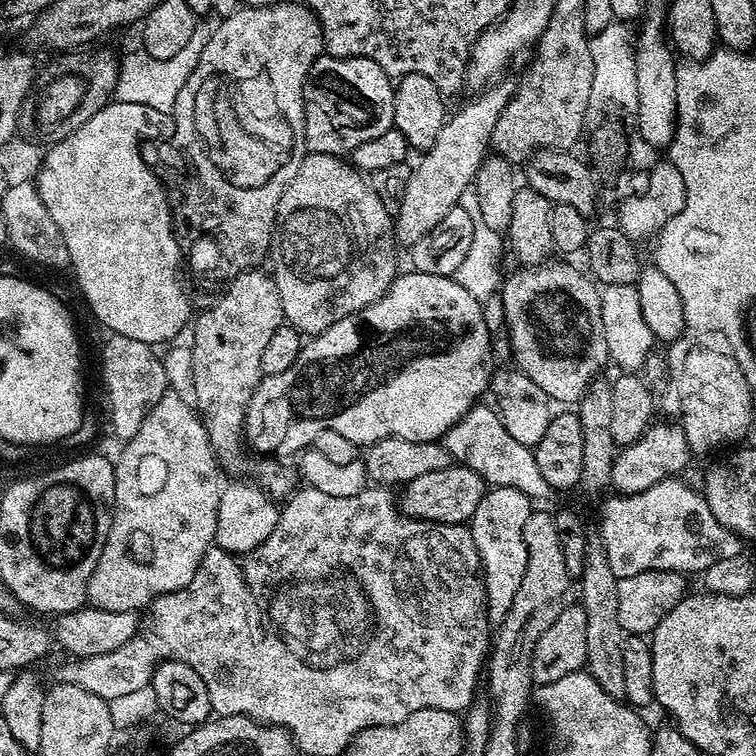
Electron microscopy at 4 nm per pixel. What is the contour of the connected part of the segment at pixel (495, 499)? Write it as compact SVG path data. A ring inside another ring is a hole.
M492 488L485 491L482 502L478 502L478 510L474 510L470 521L474 546L480 555L480 567L484 577L484 595L488 601L488 619L499 626L510 610L510 602L514 602L514 594L518 594L518 586L522 586L522 574L526 574L528 547L526 538L522 538L522 530L526 530L526 520L534 511L533 501L522 490L517 488Z

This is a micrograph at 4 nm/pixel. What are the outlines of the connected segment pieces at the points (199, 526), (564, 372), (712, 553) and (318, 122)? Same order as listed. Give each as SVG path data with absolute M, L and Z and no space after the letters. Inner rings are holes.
M171 390L165 392L159 402L149 407L148 416L142 422L142 430L138 430L138 434L134 434L134 438L127 440L121 448L124 449L120 452L120 461L117 459L114 464L116 481L114 482L114 502L112 503L112 525L106 534L106 542L100 546L100 554L97 556L96 565L90 574L87 603L91 607L110 612L136 612L140 610L140 607L143 609L145 606L151 605L157 596L164 596L168 592L177 592L185 588L194 578L202 558L209 548L213 547L216 538L216 523L218 522L218 502L222 491L222 483L220 484L222 469L216 456L212 453L208 435L199 415L193 408L186 406L186 402L182 402L178 398L178 394L174 394Z
M548 262L531 270L520 270L502 284L506 335L512 343L512 356L524 371L527 383L537 383L552 402L561 400L561 405L572 406L588 391L589 384L601 375L604 363L610 357L606 346L606 334L602 326L601 289L583 271L571 268L571 263Z
M680 478L658 481L656 485L642 490L641 493L634 493L633 496L612 494L600 508L598 535L604 544L603 563L610 570L614 570L617 578L643 572L702 574L710 566L714 566L714 562L722 558L734 558L742 552L740 537L735 536L728 528L722 527L718 518L714 518L703 495L687 488Z
M321 54L308 71L308 81L304 83L304 147L308 152L327 156L347 157L362 142L378 138L394 127L393 81L378 66L378 62L351 56L341 60L339 56Z

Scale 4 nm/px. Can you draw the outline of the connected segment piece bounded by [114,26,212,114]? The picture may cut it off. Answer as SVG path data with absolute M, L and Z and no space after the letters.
M197 26L190 42L174 58L150 58L143 50L137 51L137 56L128 56L121 59L116 74L116 90L114 93L115 103L130 102L138 106L150 106L150 110L168 114L175 109L178 102L178 94L182 86L186 86L186 78L194 74L194 66L198 66L198 58L202 50L206 50L206 42L212 36L212 28Z

